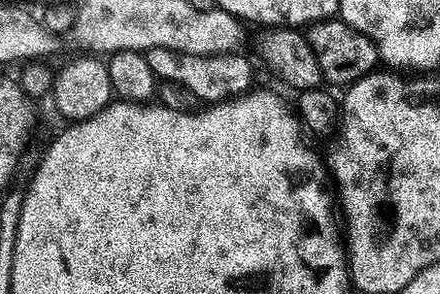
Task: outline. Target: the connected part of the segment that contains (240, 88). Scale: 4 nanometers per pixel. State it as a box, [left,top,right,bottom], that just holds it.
[146,47,253,105]

